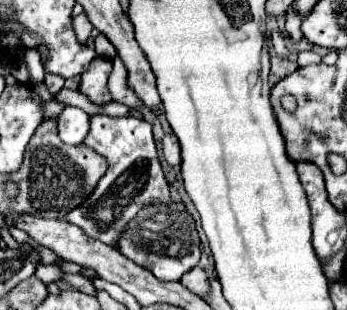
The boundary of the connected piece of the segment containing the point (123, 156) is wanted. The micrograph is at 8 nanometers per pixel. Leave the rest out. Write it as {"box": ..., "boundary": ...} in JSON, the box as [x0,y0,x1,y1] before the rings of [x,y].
{"box":[65,115,169,245],"boundary":[[[93,115],[91,117],[91,131],[85,139],[85,145],[95,149],[109,161],[109,169],[99,181],[97,189],[89,199],[79,207],[73,209],[65,219],[77,227],[81,227],[89,237],[95,237],[107,245],[117,245],[119,233],[125,225],[141,211],[143,205],[159,205],[169,203],[169,183],[165,181],[151,125],[139,117],[107,117],[107,115]]]}

